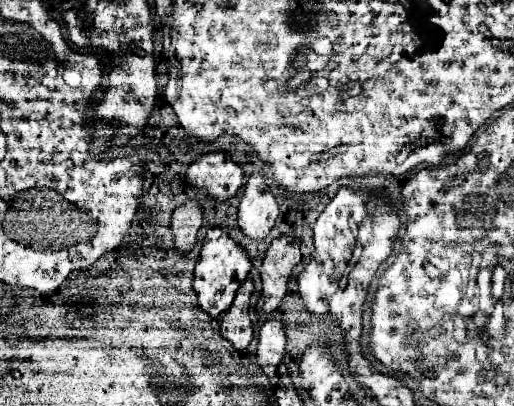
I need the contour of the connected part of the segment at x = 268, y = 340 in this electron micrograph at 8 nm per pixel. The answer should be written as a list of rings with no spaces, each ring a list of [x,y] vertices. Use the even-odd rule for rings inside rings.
[[[271,319],[271,321],[263,323],[263,327],[259,329],[259,343],[257,343],[257,353],[255,353],[257,355],[257,365],[269,377],[271,383],[279,381],[277,365],[283,359],[285,341],[287,341],[285,327],[277,319]]]

